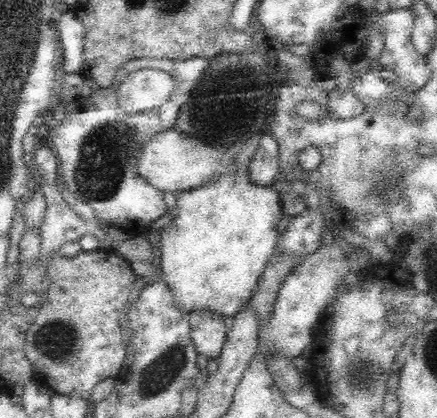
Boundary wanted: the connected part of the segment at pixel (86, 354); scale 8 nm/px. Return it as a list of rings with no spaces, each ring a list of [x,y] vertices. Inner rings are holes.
[[[100,248],[96,251],[80,251],[75,257],[65,257],[57,251],[48,262],[47,277],[53,281],[48,289],[48,298],[42,309],[27,329],[23,352],[31,362],[34,381],[49,388],[54,394],[76,394],[91,401],[93,389],[107,378],[115,378],[123,372],[127,351],[127,338],[124,329],[119,329],[121,307],[128,302],[133,283],[139,277],[134,273],[129,261],[113,253],[111,249]]]

